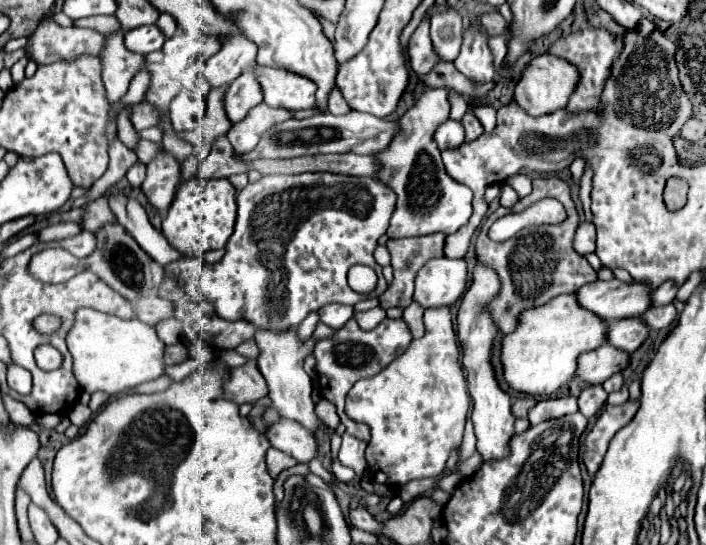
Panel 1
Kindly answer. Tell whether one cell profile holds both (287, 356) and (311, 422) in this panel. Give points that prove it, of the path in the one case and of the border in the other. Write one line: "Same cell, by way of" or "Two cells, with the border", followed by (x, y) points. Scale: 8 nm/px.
Same cell, by way of (304, 394)

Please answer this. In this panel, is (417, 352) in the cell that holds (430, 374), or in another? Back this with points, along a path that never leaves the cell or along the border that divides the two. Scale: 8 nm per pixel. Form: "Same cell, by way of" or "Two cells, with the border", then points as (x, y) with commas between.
Same cell, by way of (418, 364)

